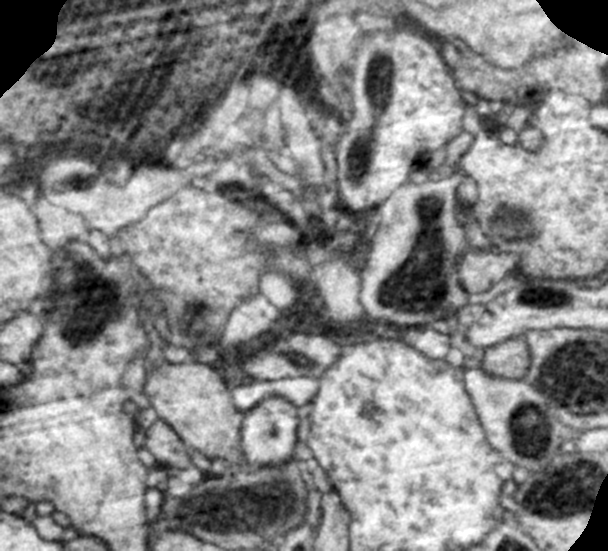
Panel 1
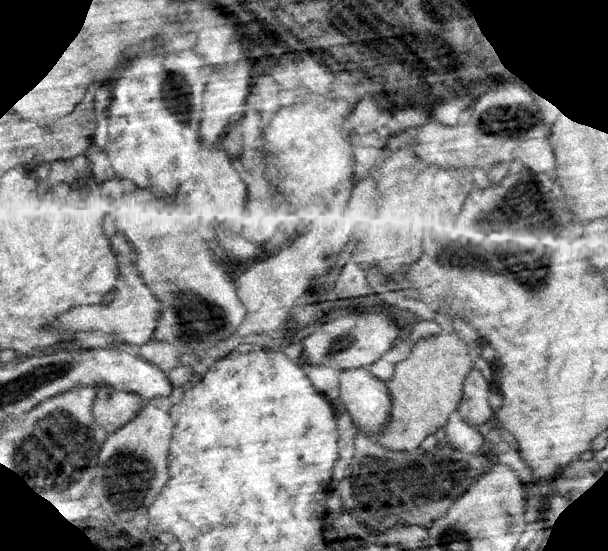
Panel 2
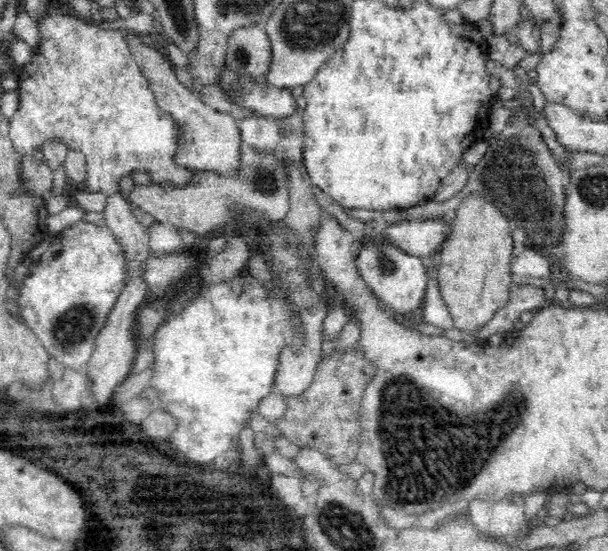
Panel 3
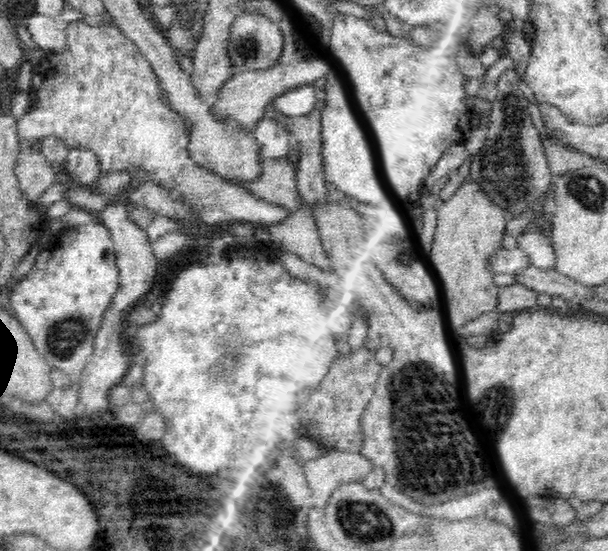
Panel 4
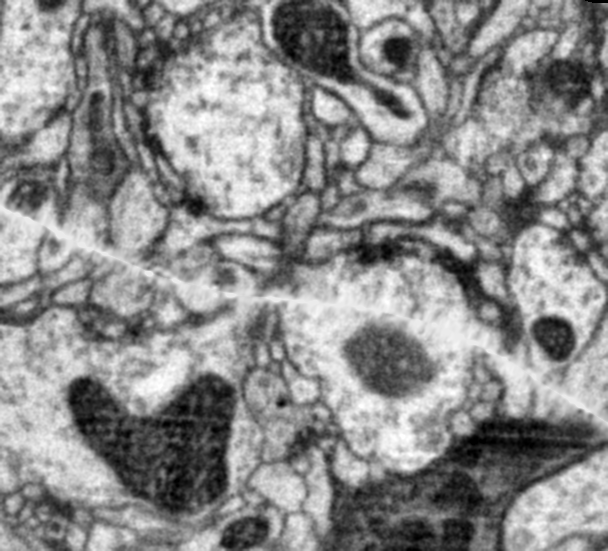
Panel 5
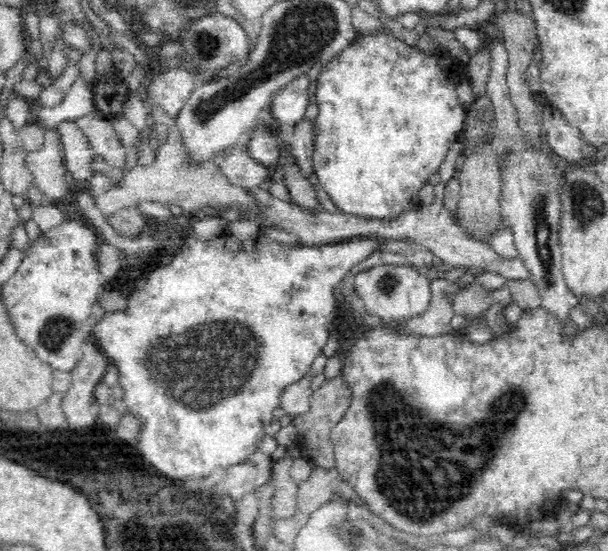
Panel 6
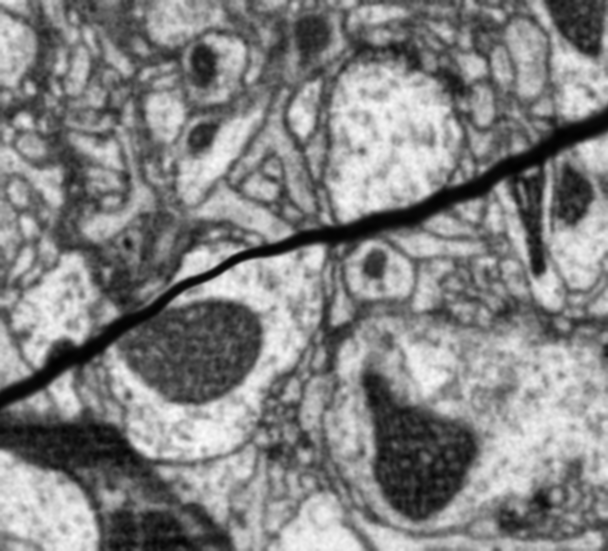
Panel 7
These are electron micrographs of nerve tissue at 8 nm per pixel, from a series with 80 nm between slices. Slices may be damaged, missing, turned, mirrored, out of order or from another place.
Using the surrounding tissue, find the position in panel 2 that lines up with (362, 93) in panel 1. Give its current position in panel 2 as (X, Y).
(202, 117)

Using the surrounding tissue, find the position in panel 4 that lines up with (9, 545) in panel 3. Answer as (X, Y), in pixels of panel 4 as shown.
(13, 547)

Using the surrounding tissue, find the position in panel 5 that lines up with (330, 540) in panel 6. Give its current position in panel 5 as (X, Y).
(269, 537)

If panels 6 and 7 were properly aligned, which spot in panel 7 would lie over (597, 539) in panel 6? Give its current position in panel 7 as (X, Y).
(592, 529)

